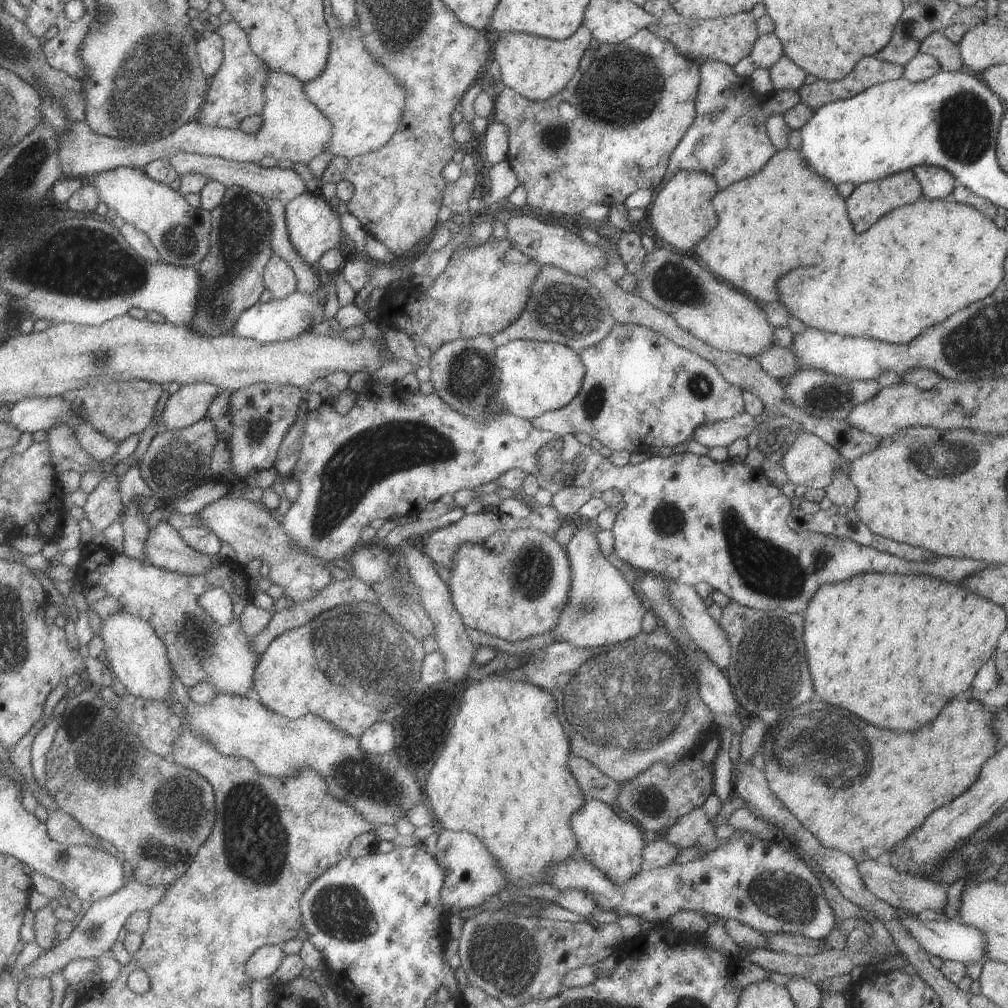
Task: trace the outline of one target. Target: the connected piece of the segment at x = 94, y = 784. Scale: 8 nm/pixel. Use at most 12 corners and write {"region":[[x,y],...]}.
{"region":[[91,686],[60,706],[45,789],[177,880],[215,822],[200,774],[141,746]]}

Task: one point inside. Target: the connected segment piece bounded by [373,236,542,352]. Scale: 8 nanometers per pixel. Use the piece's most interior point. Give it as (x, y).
(496, 292)

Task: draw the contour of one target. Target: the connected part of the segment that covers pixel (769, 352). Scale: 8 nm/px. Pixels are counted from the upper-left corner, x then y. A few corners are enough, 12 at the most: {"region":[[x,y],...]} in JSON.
{"region":[[771,345],[753,357],[774,379],[800,369],[790,348]]}

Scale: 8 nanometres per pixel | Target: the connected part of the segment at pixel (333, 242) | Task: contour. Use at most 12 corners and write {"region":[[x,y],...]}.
{"region":[[321,195],[284,204],[289,242],[316,268],[343,248],[339,216]]}

